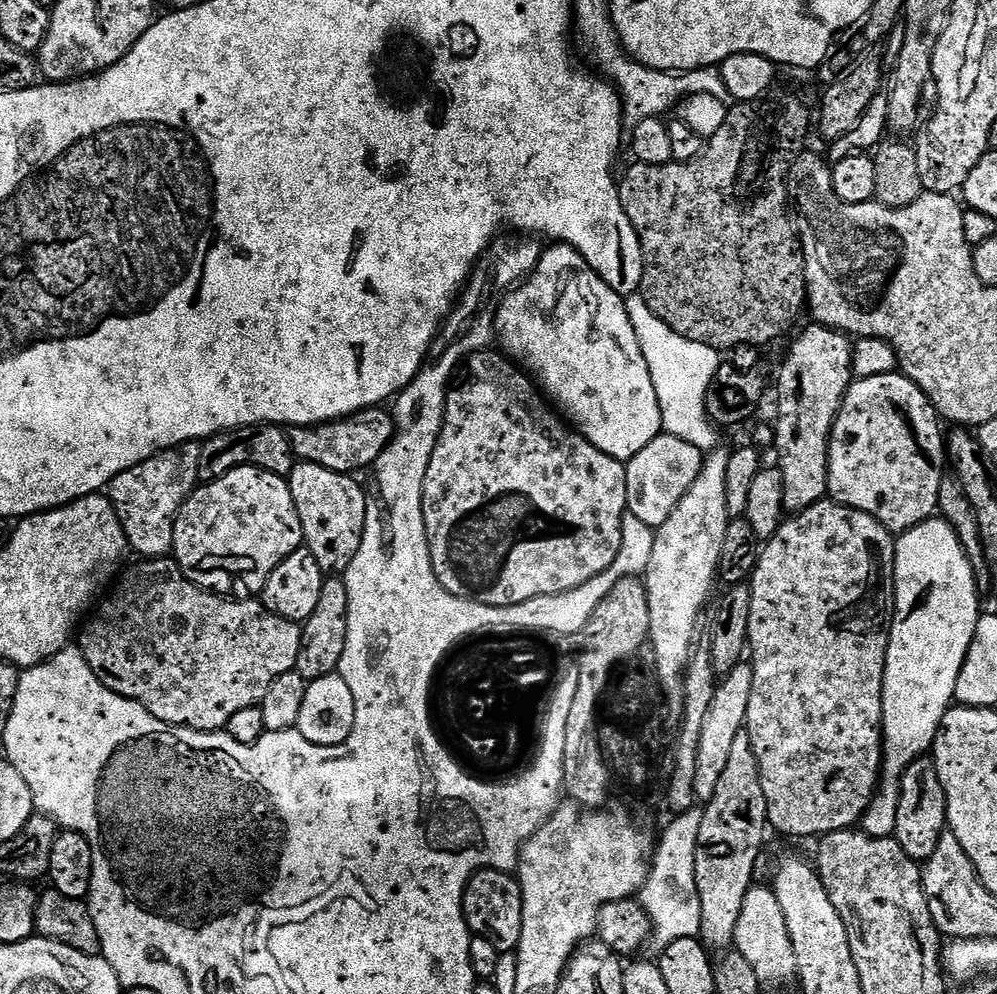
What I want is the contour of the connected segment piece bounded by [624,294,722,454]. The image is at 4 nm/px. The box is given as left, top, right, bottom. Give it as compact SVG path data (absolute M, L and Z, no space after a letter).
M639 294L627 297L624 305L630 314L630 326L634 326L634 334L638 334L638 346L642 346L646 366L650 366L650 378L654 382L658 406L662 410L663 431L674 438L682 438L682 442L690 442L690 446L702 453L713 451L718 444L718 428L709 420L704 403L712 379L722 363L721 353L702 342L682 338L682 334L670 330L670 326L653 314Z

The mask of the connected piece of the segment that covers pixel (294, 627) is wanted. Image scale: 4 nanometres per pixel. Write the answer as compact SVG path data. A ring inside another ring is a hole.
M144 558L136 563L140 564L134 565L124 577L121 575L115 581L111 591L99 601L99 603L101 602L100 609L92 617L90 617L91 615L87 617L87 620L89 619L88 625L85 628L83 625L78 632L78 640L80 636L80 641L78 641L80 653L86 658L90 670L94 670L96 677L107 688L114 690L120 696L138 702L147 712L154 714L154 718L158 718L167 724L175 724L177 728L193 728L199 732L218 732L227 729L230 718L234 718L234 714L238 714L238 710L257 707L260 701L263 700L266 690L270 690L270 682L274 682L274 678L295 669L302 631L301 625L297 621L287 620L278 614L269 612L263 603L256 598L235 600L225 598L214 592L205 592L203 588L190 583L181 574L180 569L176 567L175 559Z

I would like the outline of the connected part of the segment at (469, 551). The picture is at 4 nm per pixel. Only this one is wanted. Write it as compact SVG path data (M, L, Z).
M492 351L475 352L473 356L469 356L455 377L454 387L449 391L446 406L442 409L440 437L434 446L430 466L426 466L426 482L422 490L422 514L434 574L442 587L450 594L467 600L495 608L505 608L521 604L530 598L553 596L574 590L590 582L590 578L602 574L602 570L606 570L610 562L618 558L618 550L622 546L622 518L628 512L626 490L628 469L625 461L610 458L610 454L602 454L585 436L581 436L579 432L569 427L549 407L545 397L538 391L537 385L507 355Z

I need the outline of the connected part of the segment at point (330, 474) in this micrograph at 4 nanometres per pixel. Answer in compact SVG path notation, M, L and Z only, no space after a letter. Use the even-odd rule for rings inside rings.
M296 462L286 477L298 518L304 531L303 547L314 554L318 566L325 574L343 574L354 562L358 546L362 546L364 523L368 513L369 493L360 489L359 479L347 472L326 470L326 466Z

